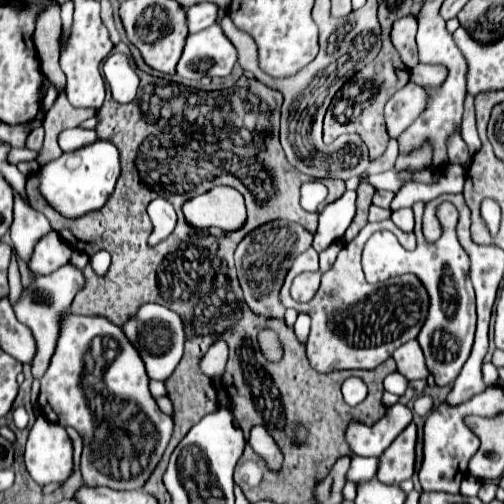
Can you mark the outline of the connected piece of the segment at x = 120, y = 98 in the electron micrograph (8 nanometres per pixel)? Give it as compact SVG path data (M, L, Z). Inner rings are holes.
M111 54L103 64L103 74L117 102L125 104L137 96L139 76L137 76L135 64L127 56Z

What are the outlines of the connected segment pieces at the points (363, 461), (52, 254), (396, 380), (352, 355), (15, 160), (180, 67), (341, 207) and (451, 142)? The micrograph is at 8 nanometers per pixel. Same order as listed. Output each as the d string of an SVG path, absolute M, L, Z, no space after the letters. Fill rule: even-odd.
M355 456L355 458L351 460L351 468L349 468L349 472L347 472L347 480L363 482L363 480L375 478L377 468L379 468L379 458L377 458L377 460L373 460L373 458Z
M49 232L45 234L33 248L33 254L29 258L29 270L33 274L49 274L55 272L57 268L65 266L71 258L71 248L69 244L65 244L65 240L61 240L61 236L57 232Z
M393 372L393 374L389 374L389 376L383 380L383 386L385 386L387 392L397 394L397 396L403 396L403 392L407 390L409 384L407 384L407 380L405 380L401 374Z
M383 220L383 222L367 224L363 228L363 232L357 236L357 240L343 246L335 264L331 266L331 270L321 276L321 286L309 302L305 302L305 304L295 302L289 296L289 286L291 286L293 278L297 274L301 274L303 270L309 270L309 272L319 270L317 252L312 247L305 250L301 256L297 256L297 260L293 260L293 264L285 276L285 284L281 288L281 304L285 308L295 308L297 312L309 314L311 332L309 332L309 340L307 340L307 358L309 358L311 368L315 368L317 372L327 374L327 372L335 372L335 370L355 370L355 368L373 370L381 362L391 358L391 354L399 346L403 346L407 340L417 338L417 334L425 322L427 308L429 308L429 296L415 276L405 274L405 276L389 278L385 284L377 284L377 286L369 284L365 280L361 265L363 244L375 230L389 230L397 236L397 240L407 250L413 248L411 232L399 230L393 224L393 220ZM331 352L333 352L333 368L331 368L331 364L325 364L325 362L331 362L329 360Z
M13 148L9 154L9 162L11 164L19 164L19 162L27 162L27 160L35 160L37 152L27 150L27 148Z
M213 24L213 28L187 36L185 52L181 52L181 60L177 62L177 76L189 80L199 80L203 76L227 76L235 62L235 46L225 40L223 30Z
M355 190L345 192L339 200L327 204L325 210L319 214L319 228L313 240L313 248L317 252L323 252L325 248L329 248L329 244L343 238L345 230L349 228L355 216L355 198L357 198Z
M459 132L453 134L453 138L449 138L447 141L447 153L449 162L459 164L459 166L463 166L463 168L465 168L465 166L469 164L469 160L471 160L471 154L469 154L467 146L463 144L463 138L461 138Z

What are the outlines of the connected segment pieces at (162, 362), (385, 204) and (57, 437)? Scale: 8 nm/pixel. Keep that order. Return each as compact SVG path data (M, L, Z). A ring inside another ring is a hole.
M149 304L149 316L133 316L121 326L125 336L137 344L141 360L145 360L145 370L151 380L167 380L183 356L183 320L177 312L161 306Z
M376 190L372 203L382 208L390 208L390 204L395 194L390 191Z
M37 416L25 446L25 466L41 486L65 482L73 468L73 448L65 428Z

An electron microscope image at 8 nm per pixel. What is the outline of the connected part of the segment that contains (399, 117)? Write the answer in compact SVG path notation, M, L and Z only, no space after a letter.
M409 82L405 88L401 88L387 104L385 104L385 122L389 138L397 138L405 126L409 126L415 116L423 110L427 102L427 94L421 86Z

